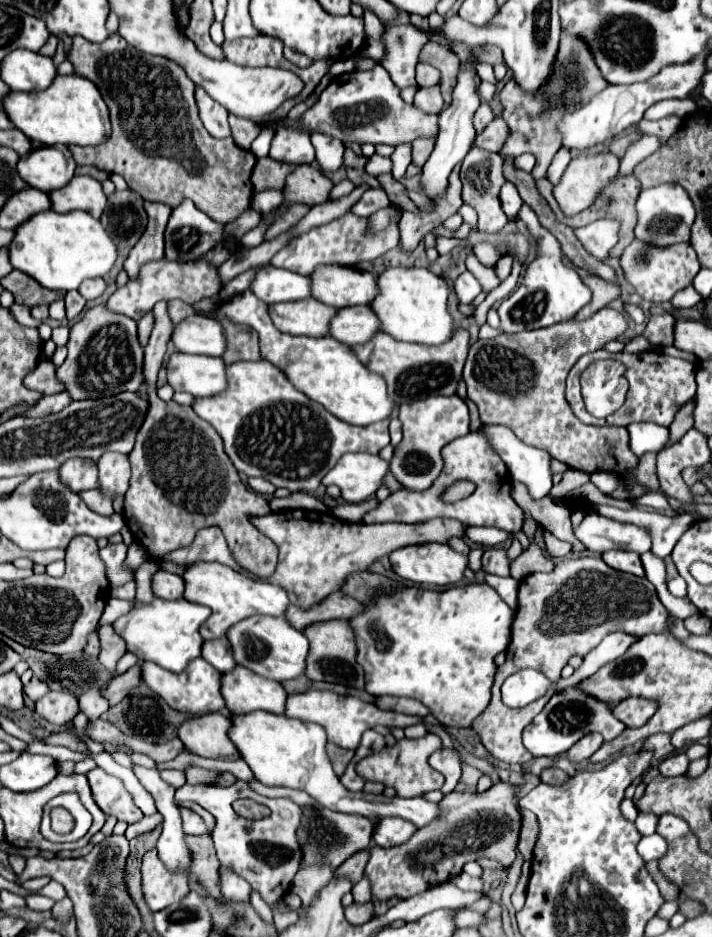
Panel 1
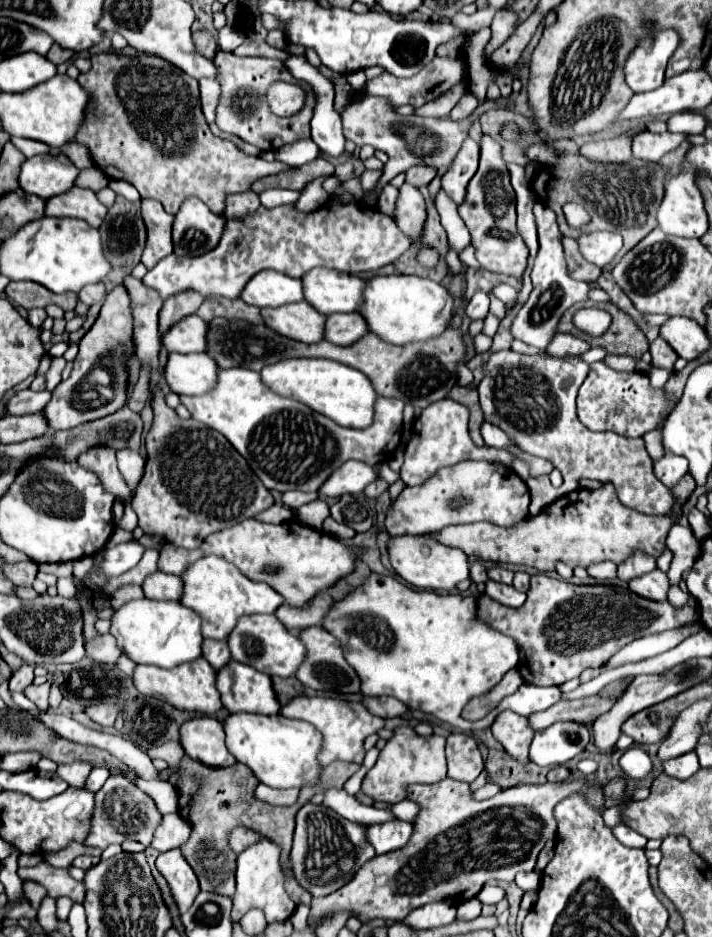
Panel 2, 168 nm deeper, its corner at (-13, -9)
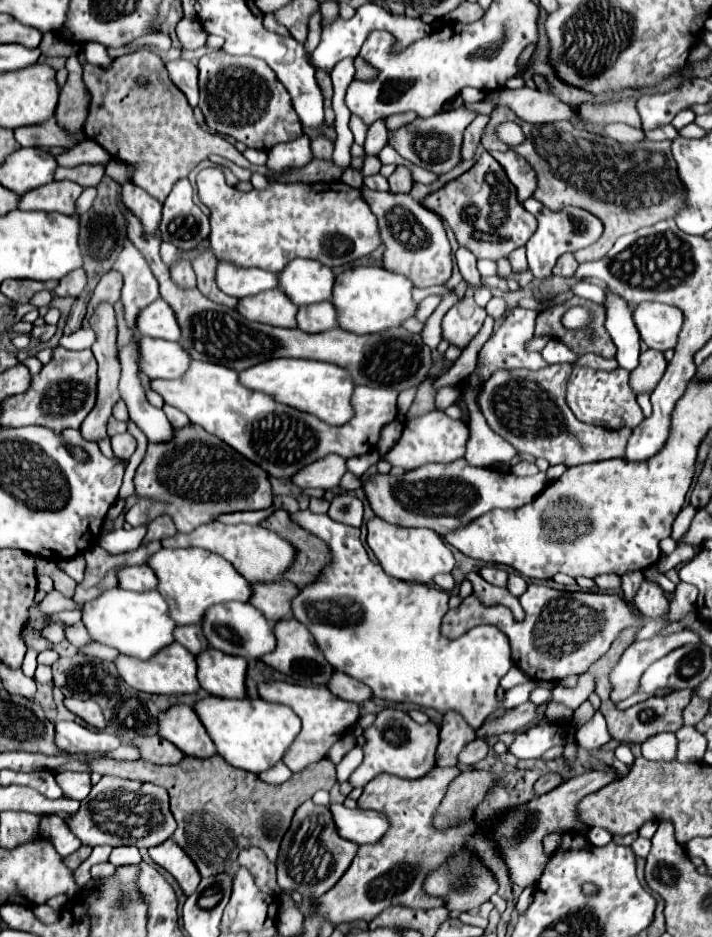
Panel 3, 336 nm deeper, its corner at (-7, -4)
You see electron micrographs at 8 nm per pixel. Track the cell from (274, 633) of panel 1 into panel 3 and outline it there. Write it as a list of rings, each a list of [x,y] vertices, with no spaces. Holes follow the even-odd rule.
[[[221,603],[219,607],[211,607],[207,611],[207,619],[203,619],[203,633],[209,639],[211,647],[227,653],[227,655],[239,655],[247,661],[257,661],[263,655],[275,651],[277,639],[273,633],[273,625],[263,617],[259,609],[247,603]]]

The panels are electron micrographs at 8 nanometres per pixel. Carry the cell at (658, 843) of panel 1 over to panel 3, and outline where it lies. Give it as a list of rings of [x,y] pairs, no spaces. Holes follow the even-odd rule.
[[[637,837],[631,845],[631,849],[635,851],[637,857],[647,857],[649,855],[649,849],[651,849],[651,841],[649,839],[643,839],[643,837]]]

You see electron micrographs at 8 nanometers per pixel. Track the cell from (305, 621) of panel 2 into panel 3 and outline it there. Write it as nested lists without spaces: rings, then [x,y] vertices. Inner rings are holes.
[[[287,579],[275,583],[253,583],[253,587],[255,595],[251,597],[251,605],[257,607],[267,621],[277,623],[293,617],[293,599],[299,595],[299,587],[287,583]]]

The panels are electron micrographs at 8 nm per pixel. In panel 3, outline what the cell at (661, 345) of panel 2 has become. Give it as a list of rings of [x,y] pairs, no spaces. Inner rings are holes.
[[[645,349],[639,359],[639,367],[631,371],[631,387],[635,393],[655,389],[655,385],[661,381],[663,373],[667,369],[667,359],[663,351]]]

